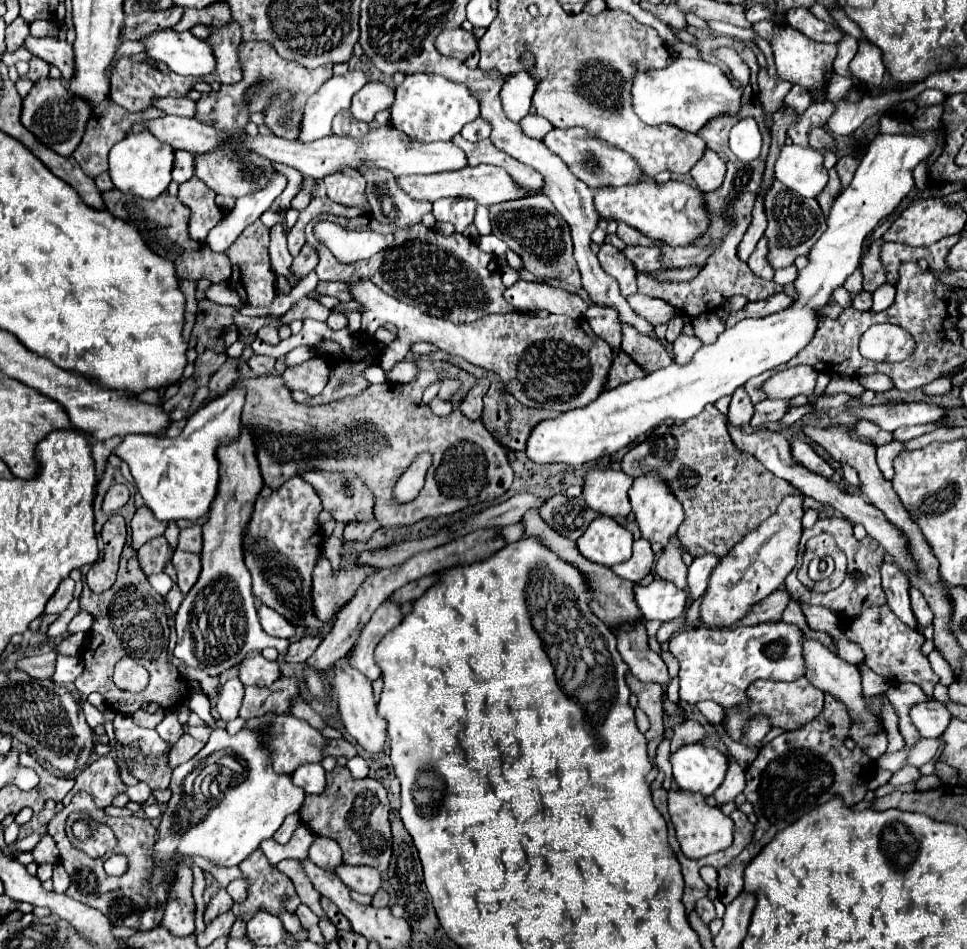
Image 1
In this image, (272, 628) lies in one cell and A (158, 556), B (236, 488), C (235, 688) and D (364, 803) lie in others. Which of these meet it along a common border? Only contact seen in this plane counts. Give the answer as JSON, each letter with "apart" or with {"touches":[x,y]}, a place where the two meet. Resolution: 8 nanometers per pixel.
{"A":"apart","B":{"touches":[264,630]},"C":"apart","D":"apart"}

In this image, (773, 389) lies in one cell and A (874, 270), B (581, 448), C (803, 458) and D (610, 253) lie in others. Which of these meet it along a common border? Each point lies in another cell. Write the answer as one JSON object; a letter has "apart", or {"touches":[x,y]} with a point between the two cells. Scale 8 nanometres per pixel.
{"A":"apart","B":{"touches":[778,368]},"C":"apart","D":"apart"}

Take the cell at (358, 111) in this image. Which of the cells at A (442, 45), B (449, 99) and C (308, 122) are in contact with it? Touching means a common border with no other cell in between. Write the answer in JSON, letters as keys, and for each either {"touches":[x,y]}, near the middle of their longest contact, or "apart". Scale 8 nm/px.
{"A":"apart","B":{"touches":[393,98]},"C":{"touches":[356,93]}}

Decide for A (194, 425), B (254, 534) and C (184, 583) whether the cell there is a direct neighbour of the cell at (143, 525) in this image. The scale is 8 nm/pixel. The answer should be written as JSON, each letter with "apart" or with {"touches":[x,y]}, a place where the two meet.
{"A":{"touches":[154,514]},"B":"apart","C":"apart"}

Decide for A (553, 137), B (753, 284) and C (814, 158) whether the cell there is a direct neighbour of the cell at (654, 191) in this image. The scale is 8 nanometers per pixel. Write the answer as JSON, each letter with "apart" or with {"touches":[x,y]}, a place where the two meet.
{"A":{"touches":[619,185]},"B":{"touches":[707,216]},"C":"apart"}

